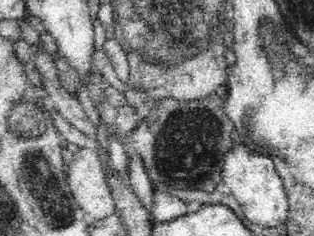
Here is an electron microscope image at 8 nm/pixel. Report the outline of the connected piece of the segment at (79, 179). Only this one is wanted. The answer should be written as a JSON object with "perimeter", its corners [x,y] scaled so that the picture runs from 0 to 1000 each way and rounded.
{"perimeter":[[[293,619],[232,653],[210,733],[232,835],[287,932],[325,932],[363,907],[369,852],[315,653]]]}

